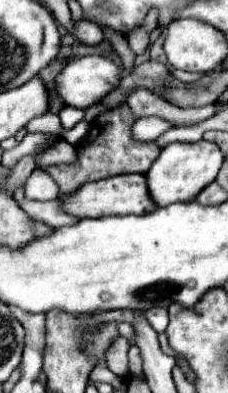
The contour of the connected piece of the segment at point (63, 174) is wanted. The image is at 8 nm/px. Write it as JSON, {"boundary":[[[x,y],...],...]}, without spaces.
{"boundary":[[[126,103],[118,105],[114,109],[108,109],[96,117],[88,137],[80,143],[80,149],[76,145],[78,161],[72,165],[54,165],[54,167],[46,169],[58,183],[62,195],[76,191],[80,185],[84,185],[88,181],[100,181],[100,179],[108,179],[108,177],[124,175],[124,173],[146,173],[150,169],[150,165],[156,161],[160,149],[156,143],[134,141],[132,133],[130,133],[132,123],[134,123],[134,115],[130,113],[130,107]]]}

